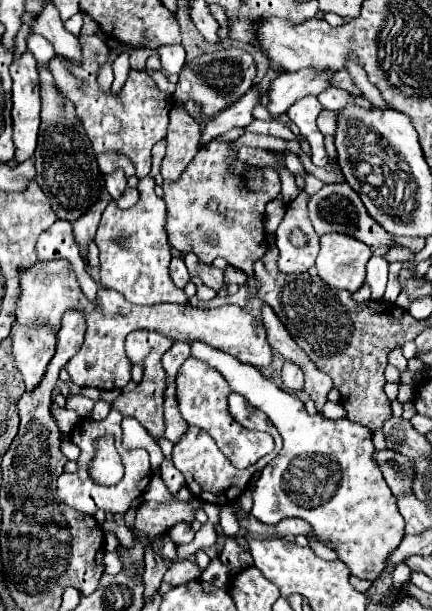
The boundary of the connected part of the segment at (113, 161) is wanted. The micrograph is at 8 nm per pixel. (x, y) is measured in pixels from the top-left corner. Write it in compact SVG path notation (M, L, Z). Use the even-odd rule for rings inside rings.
M97 154L97 162L99 162L101 168L115 168L115 170L121 168L121 170L125 170L127 178L131 178L135 174L133 164L129 164L127 158L119 156L119 154Z

